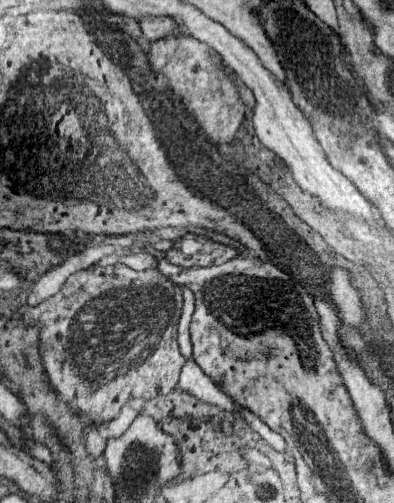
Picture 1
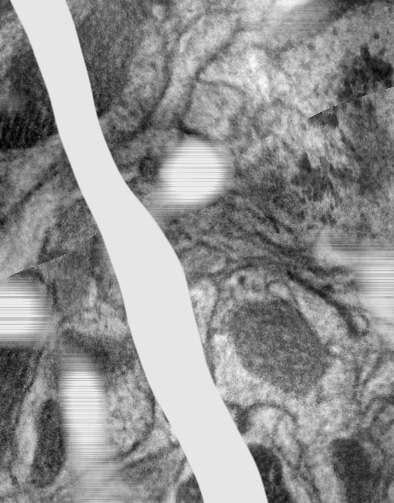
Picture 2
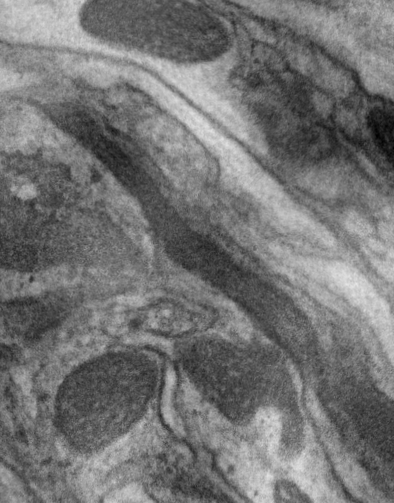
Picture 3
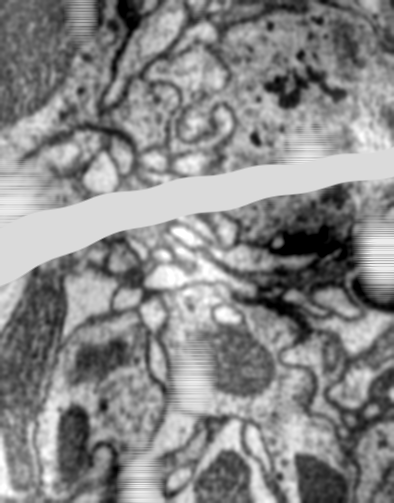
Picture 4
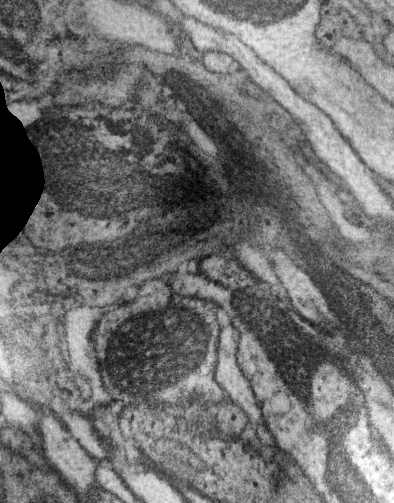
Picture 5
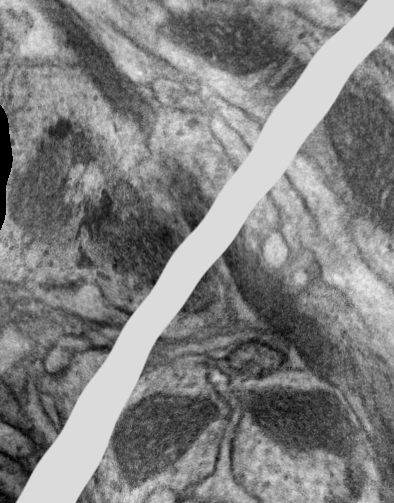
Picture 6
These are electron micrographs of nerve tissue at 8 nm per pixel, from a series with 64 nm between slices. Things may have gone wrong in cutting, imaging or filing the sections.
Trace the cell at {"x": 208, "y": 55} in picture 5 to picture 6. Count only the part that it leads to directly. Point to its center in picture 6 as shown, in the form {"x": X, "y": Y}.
{"x": 166, "y": 90}

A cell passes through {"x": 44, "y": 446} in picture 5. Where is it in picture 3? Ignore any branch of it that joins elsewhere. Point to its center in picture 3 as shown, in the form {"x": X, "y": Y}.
{"x": 6, "y": 485}

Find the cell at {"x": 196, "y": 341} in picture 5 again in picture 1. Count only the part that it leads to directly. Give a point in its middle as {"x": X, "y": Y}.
{"x": 115, "y": 332}

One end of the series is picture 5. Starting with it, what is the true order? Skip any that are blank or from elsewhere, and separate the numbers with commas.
5, 3, 1, 6, 2, 4

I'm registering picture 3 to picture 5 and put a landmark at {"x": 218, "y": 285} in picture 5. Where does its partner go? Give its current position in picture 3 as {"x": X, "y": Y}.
{"x": 156, "y": 334}

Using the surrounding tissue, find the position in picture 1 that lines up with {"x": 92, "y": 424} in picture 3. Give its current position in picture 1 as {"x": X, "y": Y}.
{"x": 107, "y": 354}

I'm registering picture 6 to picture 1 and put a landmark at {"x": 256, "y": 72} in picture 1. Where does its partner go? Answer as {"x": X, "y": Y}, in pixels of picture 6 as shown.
{"x": 315, "y": 182}

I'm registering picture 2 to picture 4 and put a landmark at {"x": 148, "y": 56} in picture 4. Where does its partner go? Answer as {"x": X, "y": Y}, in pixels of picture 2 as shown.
{"x": 201, "y": 58}

